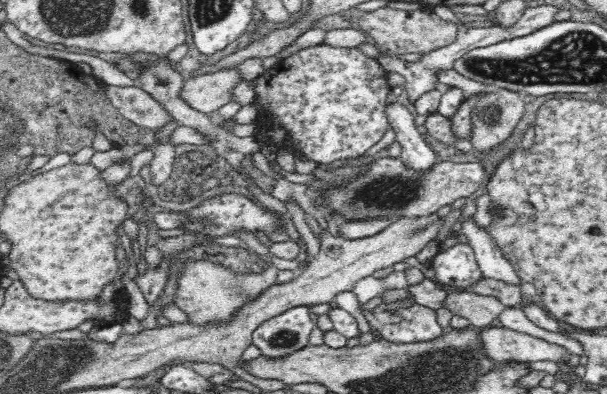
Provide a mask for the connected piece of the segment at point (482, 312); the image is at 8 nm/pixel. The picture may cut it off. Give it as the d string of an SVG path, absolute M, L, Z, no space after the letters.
M468 291L449 292L443 307L450 310L453 315L466 318L473 328L496 324L497 318L506 309L506 306L493 296Z

